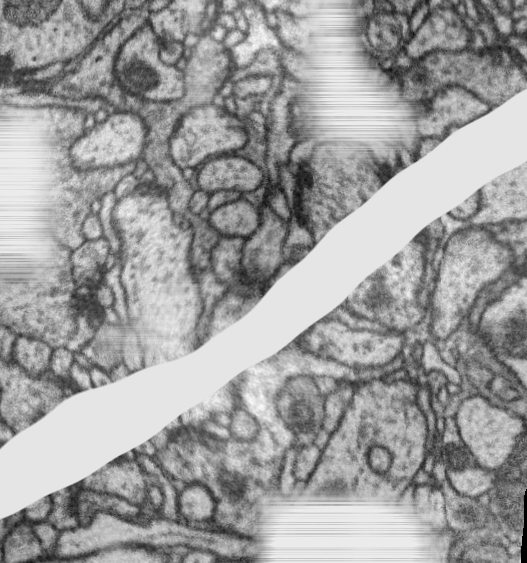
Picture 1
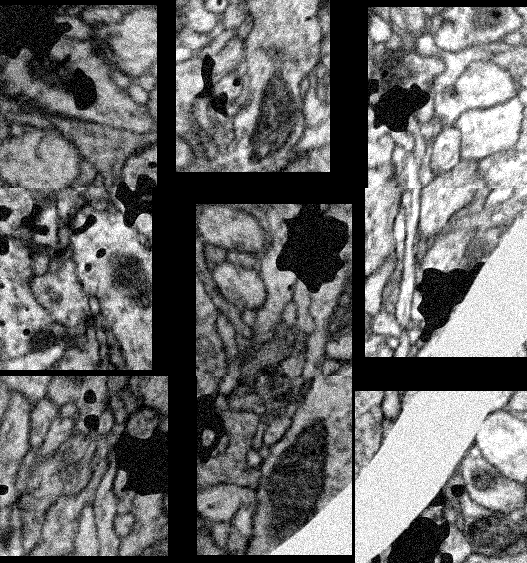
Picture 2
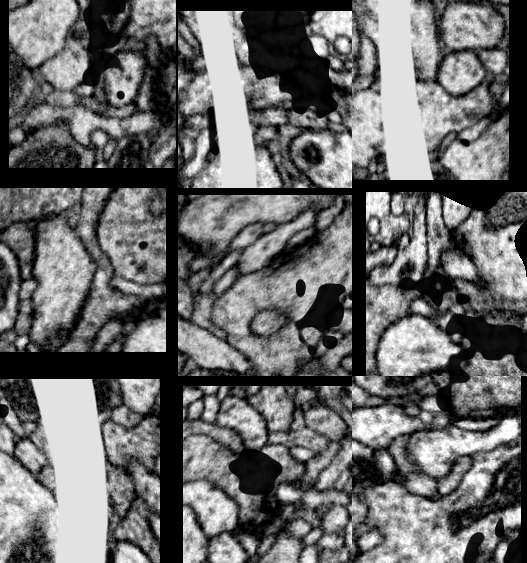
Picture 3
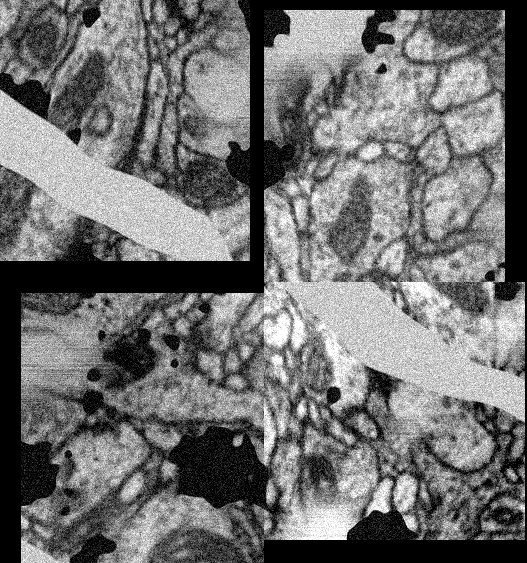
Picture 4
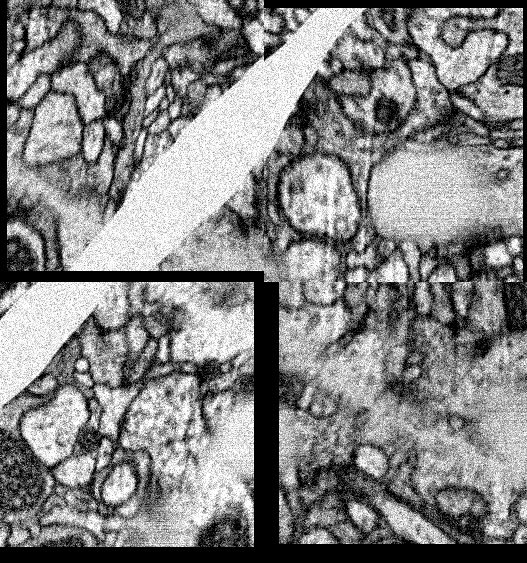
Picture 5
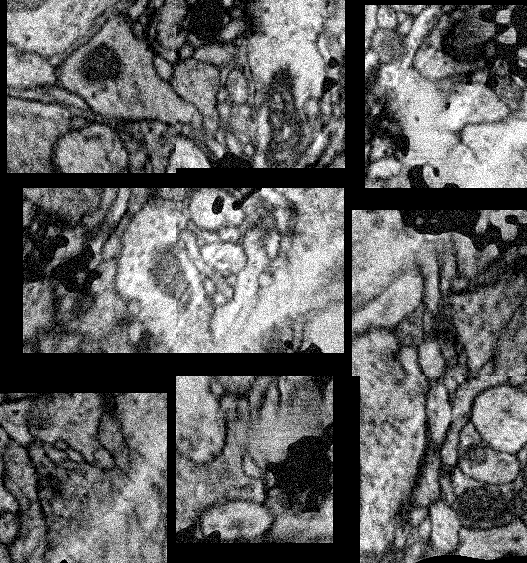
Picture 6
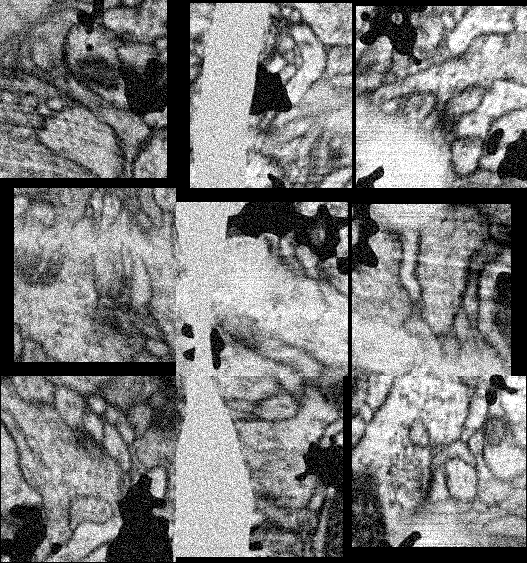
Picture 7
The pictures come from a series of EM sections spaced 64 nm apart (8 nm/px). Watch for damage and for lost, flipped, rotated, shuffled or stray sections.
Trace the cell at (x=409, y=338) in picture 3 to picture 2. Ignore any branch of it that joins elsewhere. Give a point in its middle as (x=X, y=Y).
(x=46, y=160)

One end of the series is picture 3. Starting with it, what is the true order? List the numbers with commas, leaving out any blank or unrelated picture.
3, 5, 7, 1, 2, 6, 4

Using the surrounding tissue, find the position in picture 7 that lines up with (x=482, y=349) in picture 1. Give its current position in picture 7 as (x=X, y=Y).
(x=489, y=333)

